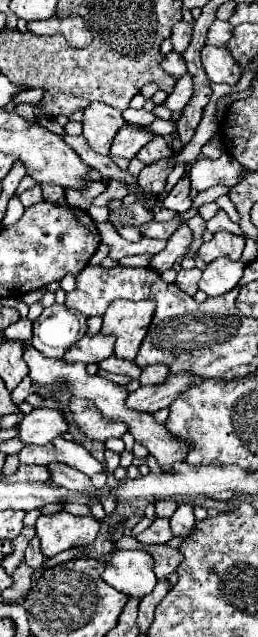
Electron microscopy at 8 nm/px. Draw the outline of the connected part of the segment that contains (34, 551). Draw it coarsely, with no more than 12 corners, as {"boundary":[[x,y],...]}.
{"boundary":[[32,539],[26,549],[26,563],[32,569],[44,567],[50,557],[40,551],[40,541]]}

